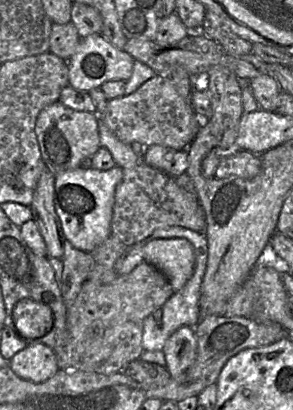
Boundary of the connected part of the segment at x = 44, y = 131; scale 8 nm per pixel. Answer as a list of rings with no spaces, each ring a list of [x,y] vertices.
[[[57,101],[38,115],[35,132],[42,159],[53,173],[60,174],[79,167],[83,160],[93,157],[101,148],[98,114],[76,111]]]

